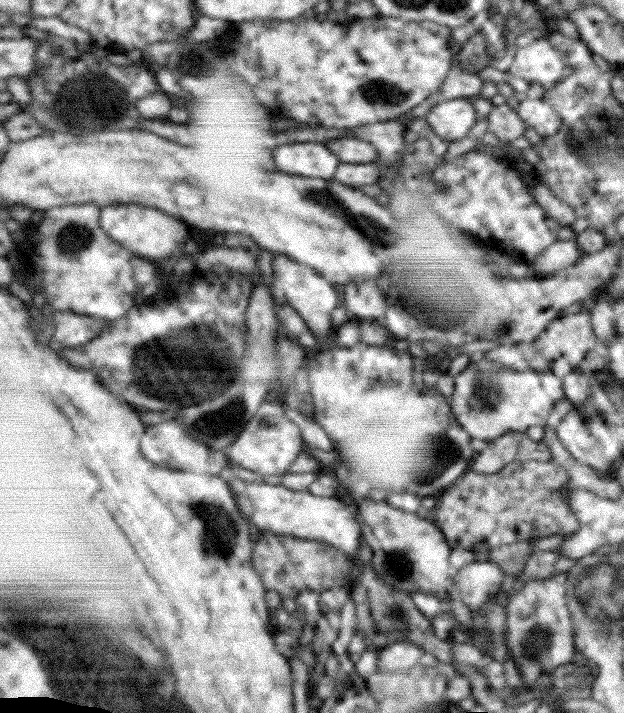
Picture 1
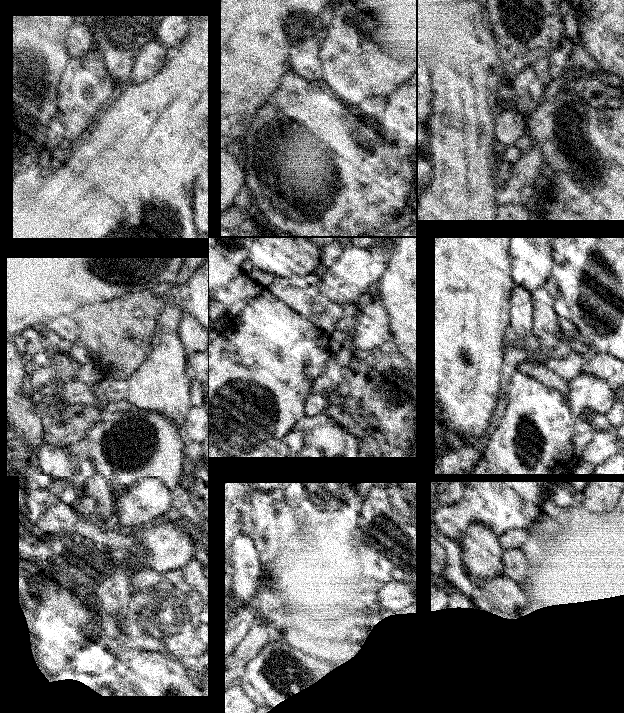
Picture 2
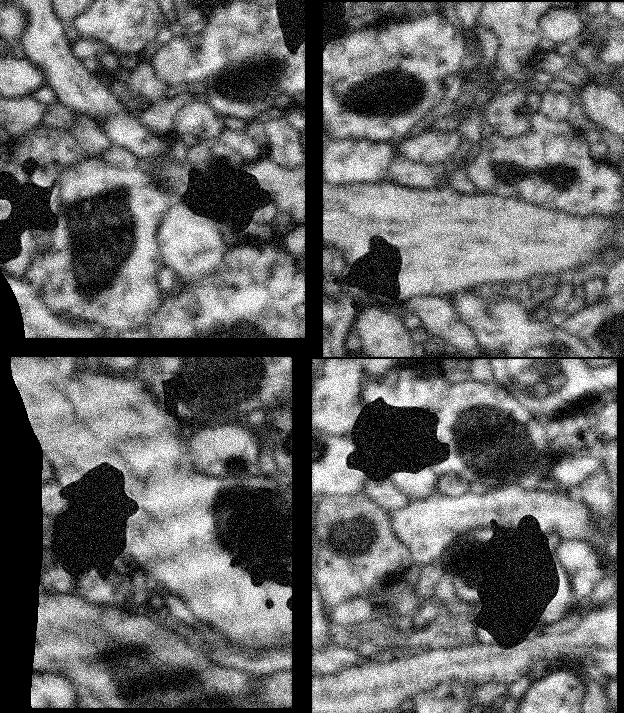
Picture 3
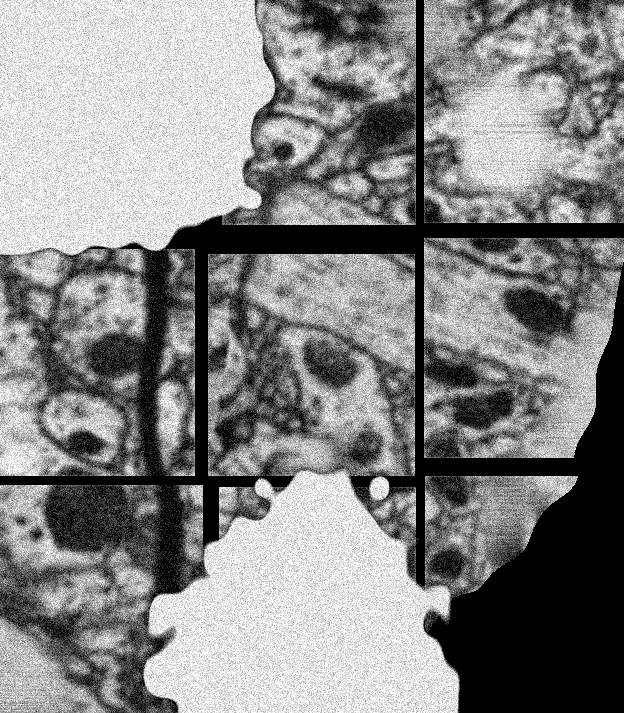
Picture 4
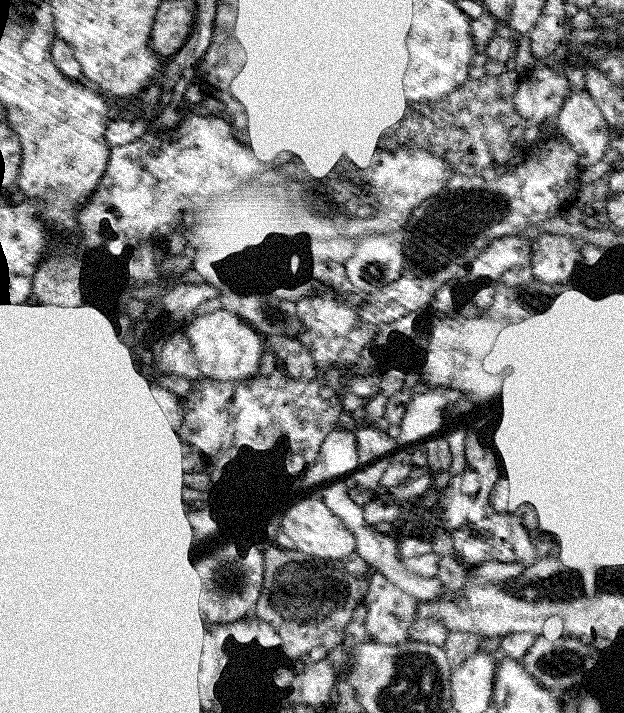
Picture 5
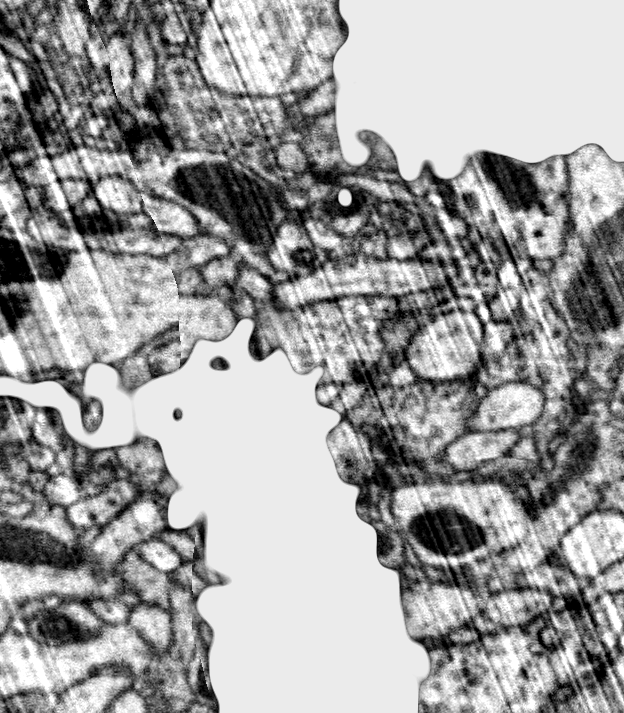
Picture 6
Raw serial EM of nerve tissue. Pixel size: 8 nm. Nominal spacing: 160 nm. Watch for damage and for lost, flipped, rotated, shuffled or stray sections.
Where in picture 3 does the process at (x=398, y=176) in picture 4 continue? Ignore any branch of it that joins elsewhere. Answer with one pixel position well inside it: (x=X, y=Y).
(x=429, y=148)

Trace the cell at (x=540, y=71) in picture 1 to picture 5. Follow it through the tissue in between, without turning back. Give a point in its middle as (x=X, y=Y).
(x=581, y=123)

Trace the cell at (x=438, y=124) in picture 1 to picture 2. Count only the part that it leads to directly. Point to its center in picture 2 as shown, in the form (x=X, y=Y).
(x=588, y=395)

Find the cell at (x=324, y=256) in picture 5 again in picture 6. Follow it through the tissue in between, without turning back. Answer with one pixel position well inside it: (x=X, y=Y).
(x=332, y=245)

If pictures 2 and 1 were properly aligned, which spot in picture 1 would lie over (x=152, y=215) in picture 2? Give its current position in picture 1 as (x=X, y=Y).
(x=184, y=511)

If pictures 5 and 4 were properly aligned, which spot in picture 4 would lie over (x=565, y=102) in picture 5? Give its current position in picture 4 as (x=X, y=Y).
(x=536, y=54)

